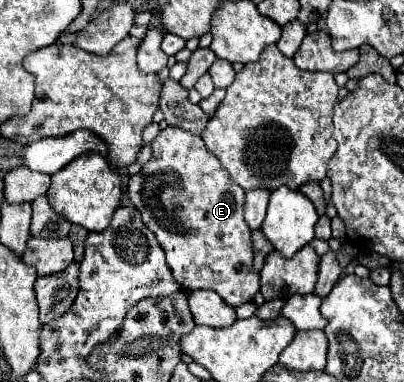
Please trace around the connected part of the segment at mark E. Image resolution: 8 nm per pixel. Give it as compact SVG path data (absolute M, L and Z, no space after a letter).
M167 126L151 148L151 160L131 178L127 192L165 250L175 282L189 292L213 290L233 308L251 302L259 292L259 274L253 270L251 230L243 220L245 192L229 180L217 156L193 132Z

